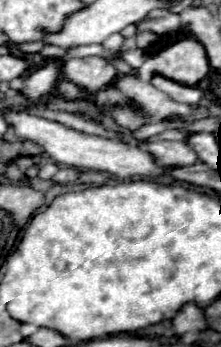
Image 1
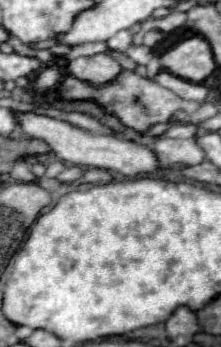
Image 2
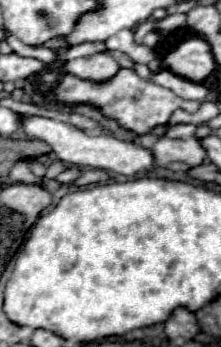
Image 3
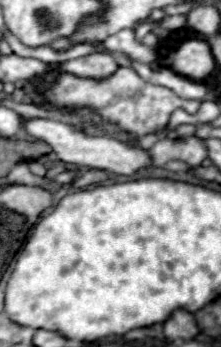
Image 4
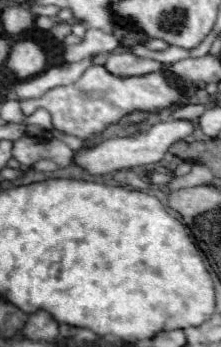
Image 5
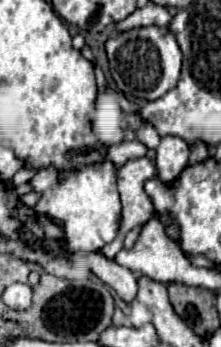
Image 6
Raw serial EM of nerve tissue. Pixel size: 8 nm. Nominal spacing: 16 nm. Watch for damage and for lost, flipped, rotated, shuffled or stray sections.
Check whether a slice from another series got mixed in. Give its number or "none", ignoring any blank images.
6

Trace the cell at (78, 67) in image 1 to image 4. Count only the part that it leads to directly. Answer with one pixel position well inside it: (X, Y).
(97, 66)

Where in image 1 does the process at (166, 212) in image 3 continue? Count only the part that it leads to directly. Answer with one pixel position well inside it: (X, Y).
(113, 259)

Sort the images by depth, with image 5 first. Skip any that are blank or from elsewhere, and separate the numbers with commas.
5, 4, 3, 2, 1

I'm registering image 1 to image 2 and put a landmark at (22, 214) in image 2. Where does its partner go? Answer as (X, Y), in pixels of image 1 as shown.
(16, 216)

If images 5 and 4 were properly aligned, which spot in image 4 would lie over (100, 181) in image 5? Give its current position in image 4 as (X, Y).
(120, 181)

